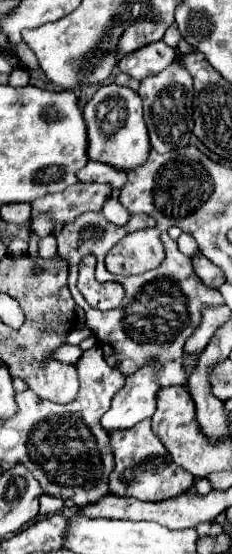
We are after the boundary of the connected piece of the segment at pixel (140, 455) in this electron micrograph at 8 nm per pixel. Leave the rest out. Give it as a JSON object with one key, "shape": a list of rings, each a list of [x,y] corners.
{"shape":[[[141,420],[131,430],[113,432],[109,436],[115,454],[115,470],[109,478],[111,494],[131,496],[145,502],[159,502],[165,498],[179,496],[191,488],[193,476],[187,474],[181,466],[175,466],[175,462],[171,462],[167,448],[151,430],[151,420]]]}

